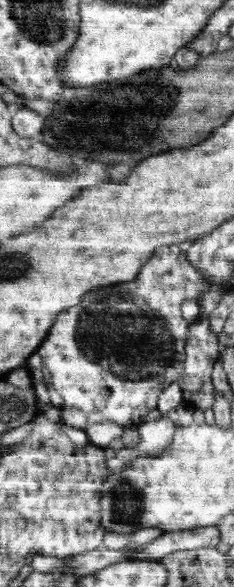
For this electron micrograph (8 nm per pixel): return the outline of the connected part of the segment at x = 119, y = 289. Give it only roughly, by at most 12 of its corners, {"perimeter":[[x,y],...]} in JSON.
{"perimeter":[[179,247],[89,290],[37,345],[64,407],[137,430],[181,378]]}

